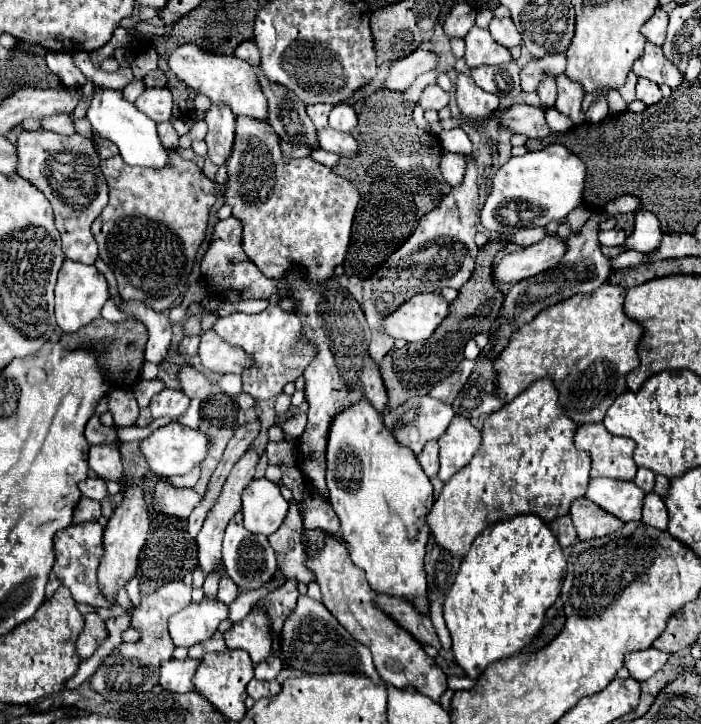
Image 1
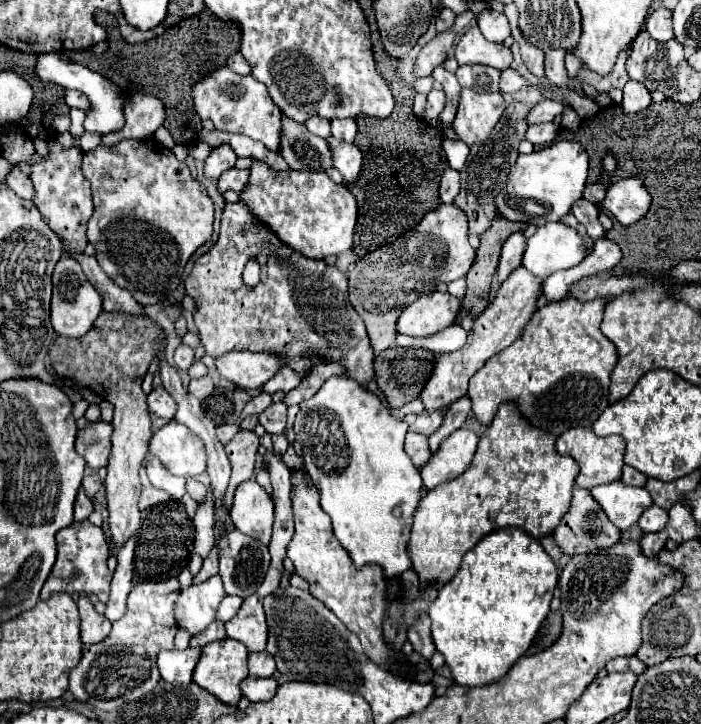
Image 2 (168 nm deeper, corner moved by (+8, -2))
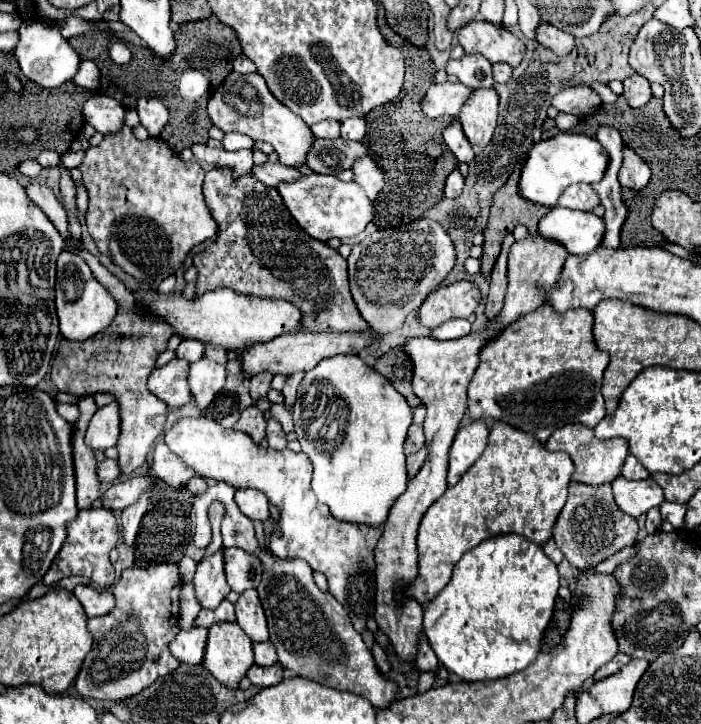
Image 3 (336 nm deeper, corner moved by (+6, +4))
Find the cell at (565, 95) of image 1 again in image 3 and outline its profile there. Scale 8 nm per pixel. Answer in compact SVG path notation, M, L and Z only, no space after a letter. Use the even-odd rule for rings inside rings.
M544 22L538 28L538 42L554 52L558 58L566 58L574 48L574 36L568 36L566 32L560 32L558 28L552 28Z

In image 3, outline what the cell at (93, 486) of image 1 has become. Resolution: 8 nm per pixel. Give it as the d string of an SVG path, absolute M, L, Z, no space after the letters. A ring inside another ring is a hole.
M104 458L104 460L98 464L98 478L100 478L102 484L110 484L110 482L116 480L118 476L120 476L120 470L118 470L116 460Z

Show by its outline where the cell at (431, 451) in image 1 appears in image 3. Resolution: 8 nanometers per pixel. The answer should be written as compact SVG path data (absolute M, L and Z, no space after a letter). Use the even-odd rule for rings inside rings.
M412 424L410 426L410 430L408 430L408 438L406 438L406 444L404 444L404 448L406 448L406 456L410 456L410 454L416 454L422 446L424 446L424 430L422 430L422 426L418 426L418 424Z

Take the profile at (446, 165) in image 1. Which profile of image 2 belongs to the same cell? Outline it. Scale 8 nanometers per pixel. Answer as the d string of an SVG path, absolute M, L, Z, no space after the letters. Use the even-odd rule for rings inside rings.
M448 168L440 180L440 200L450 204L456 198L458 190L460 190L460 174L456 170Z

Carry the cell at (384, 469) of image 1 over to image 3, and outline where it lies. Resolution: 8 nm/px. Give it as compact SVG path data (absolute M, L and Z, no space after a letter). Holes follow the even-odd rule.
M340 354L306 372L296 404L294 432L314 464L312 490L340 522L380 528L392 504L408 484L404 442L412 424L412 408L360 356Z

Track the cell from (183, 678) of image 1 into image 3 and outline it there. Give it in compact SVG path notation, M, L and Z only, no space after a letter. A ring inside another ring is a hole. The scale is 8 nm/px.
M190 628L190 630L180 630L178 636L170 642L170 654L180 662L180 664L200 664L204 658L204 648L206 648L206 628Z

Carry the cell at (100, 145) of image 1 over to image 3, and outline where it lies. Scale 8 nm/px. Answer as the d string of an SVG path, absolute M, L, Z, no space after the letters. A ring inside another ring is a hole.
M140 98L136 110L142 126L150 132L150 136L158 136L168 122L168 108L156 98Z

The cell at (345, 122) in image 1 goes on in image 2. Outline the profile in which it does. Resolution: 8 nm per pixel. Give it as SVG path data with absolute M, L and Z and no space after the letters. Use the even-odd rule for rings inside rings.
M354 118L332 120L332 136L338 138L340 142L354 142L354 138L356 138L356 122L354 122Z

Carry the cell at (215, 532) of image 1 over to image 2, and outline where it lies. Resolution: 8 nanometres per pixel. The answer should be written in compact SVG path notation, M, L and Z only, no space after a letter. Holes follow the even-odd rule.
M240 430L228 444L226 444L226 454L232 462L232 478L230 486L224 496L224 504L230 508L234 490L238 484L250 480L254 476L254 462L256 462L256 452L258 452L258 436L252 430Z

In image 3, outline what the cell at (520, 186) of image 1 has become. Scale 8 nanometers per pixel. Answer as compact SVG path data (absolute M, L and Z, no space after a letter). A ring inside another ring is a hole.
M560 132L532 146L522 166L518 194L528 202L554 208L558 204L560 194L568 186L578 184L578 182L588 182L588 184L598 182L604 176L606 166L608 166L608 156L596 138L588 138L586 134Z

